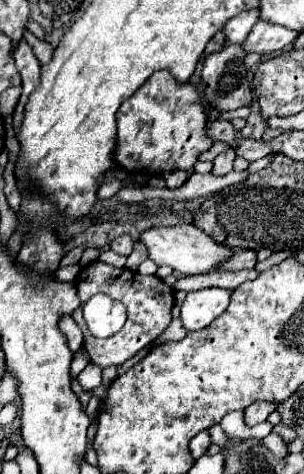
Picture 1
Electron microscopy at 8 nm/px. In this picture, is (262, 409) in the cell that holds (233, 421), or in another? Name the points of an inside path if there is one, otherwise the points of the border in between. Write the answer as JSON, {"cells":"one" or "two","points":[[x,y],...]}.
{"cells":"two","points":[[244,410],[244,420],[246,421],[246,424],[248,426],[255,426],[258,425],[260,422],[266,421]]}

